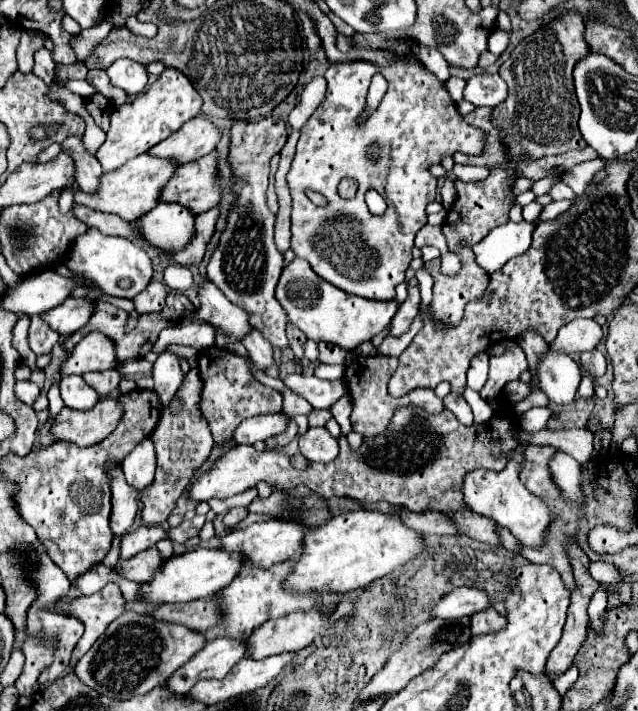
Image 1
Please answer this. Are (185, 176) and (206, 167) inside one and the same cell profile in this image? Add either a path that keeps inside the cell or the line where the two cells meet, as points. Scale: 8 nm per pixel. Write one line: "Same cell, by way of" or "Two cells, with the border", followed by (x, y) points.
Same cell, by way of (197, 178)

